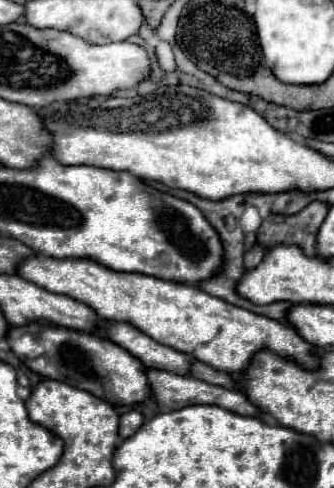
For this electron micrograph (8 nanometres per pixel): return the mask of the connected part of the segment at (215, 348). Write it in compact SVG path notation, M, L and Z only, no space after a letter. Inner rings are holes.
M42 255L26 257L16 267L16 273L50 293L60 293L88 305L96 311L96 315L102 315L102 319L132 323L154 341L180 353L188 353L194 359L226 373L242 373L252 355L262 347L294 359L304 367L318 365L314 359L314 347L306 343L292 327L230 305L200 291L196 285L164 281L142 273L112 271L94 259L54 259Z

